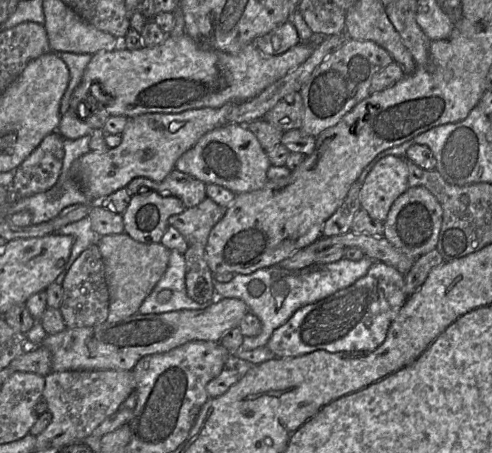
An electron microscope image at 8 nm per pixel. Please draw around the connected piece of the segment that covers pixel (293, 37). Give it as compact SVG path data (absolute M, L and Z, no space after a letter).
M288 20L272 31L258 36L253 42L261 53L274 56L283 54L301 40L295 26Z

